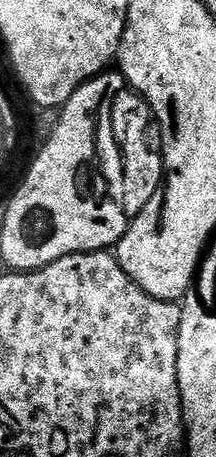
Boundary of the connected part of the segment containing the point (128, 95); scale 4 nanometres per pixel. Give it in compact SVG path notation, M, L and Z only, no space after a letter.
M126 87L113 99L111 111L113 135L118 141L121 141L124 147L122 150L122 163L124 165L122 204L131 211L145 208L164 182L164 158L155 147L153 149L149 146L144 137L149 123L151 127L151 118L152 112L149 110L148 103L130 88Z

